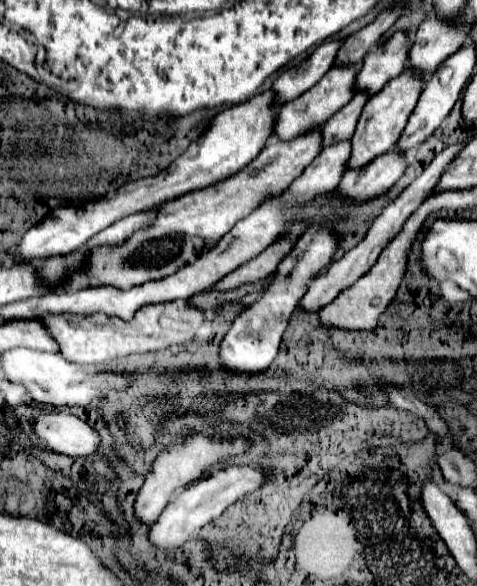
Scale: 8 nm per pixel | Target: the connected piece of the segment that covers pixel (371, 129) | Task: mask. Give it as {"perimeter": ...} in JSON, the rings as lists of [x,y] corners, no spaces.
{"perimeter":[[[405,67],[405,71],[399,77],[389,81],[389,85],[385,85],[385,89],[381,89],[381,93],[373,95],[367,101],[367,105],[361,111],[361,117],[357,121],[357,129],[355,129],[353,137],[351,137],[353,149],[351,149],[351,155],[349,155],[347,163],[345,163],[347,169],[361,169],[361,167],[369,165],[371,161],[375,161],[377,157],[385,155],[389,151],[389,147],[393,149],[393,145],[397,143],[401,131],[407,125],[407,119],[409,119],[413,107],[417,105],[423,83],[425,81],[413,69]]]}

